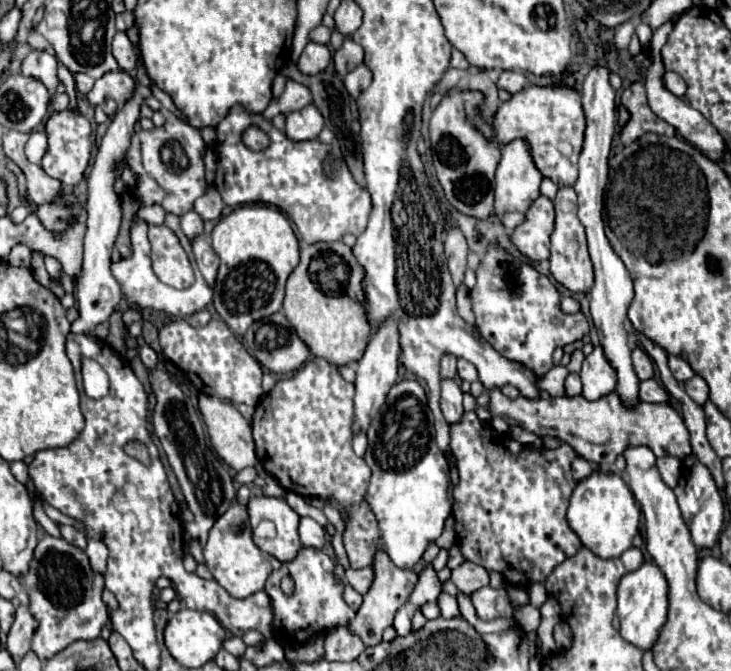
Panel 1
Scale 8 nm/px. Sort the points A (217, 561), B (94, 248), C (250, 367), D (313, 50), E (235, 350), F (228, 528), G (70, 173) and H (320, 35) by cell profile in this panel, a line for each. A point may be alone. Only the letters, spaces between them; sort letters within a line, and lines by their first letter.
A F
B
C E
D
G
H

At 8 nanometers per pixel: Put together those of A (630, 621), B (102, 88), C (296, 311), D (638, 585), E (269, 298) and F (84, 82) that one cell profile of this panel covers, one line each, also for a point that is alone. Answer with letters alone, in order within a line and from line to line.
A D
B
C
E
F

